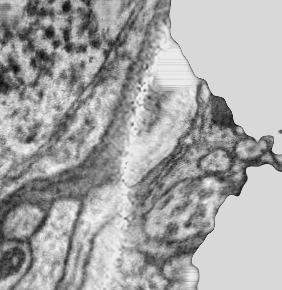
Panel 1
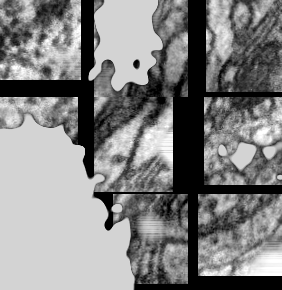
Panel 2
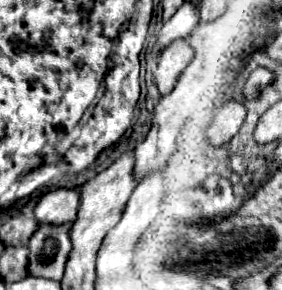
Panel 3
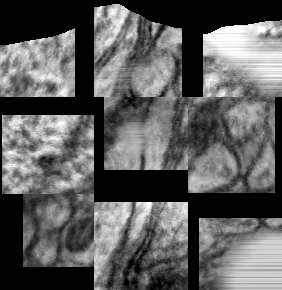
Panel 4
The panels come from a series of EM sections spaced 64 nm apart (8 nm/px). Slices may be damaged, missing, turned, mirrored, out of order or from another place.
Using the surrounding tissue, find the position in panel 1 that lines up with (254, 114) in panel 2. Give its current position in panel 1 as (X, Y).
(233, 132)

